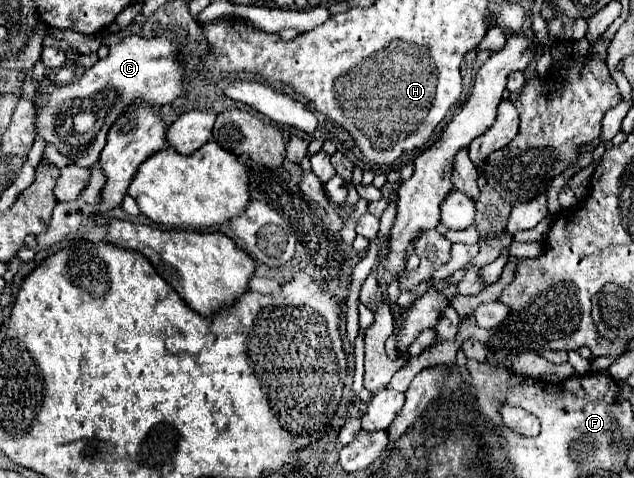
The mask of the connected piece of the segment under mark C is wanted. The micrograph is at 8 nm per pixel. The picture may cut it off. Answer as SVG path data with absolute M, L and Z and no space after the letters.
M139 34L103 36L109 54L91 66L81 80L73 84L55 84L49 78L35 80L35 134L45 142L59 146L59 152L73 158L77 166L91 168L107 142L111 124L129 108L129 104L169 104L183 94L183 68L177 56L177 44L167 38L145 40Z

